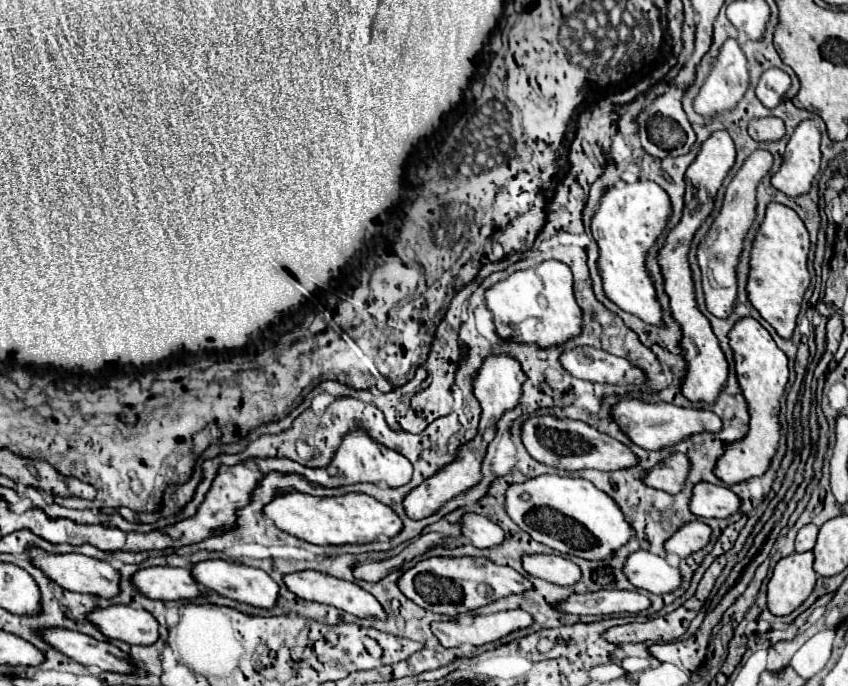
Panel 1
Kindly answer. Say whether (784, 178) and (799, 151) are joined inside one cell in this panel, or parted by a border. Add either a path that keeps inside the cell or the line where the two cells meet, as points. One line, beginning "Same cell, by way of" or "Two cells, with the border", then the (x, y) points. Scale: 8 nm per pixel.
Same cell, by way of (801, 168)

